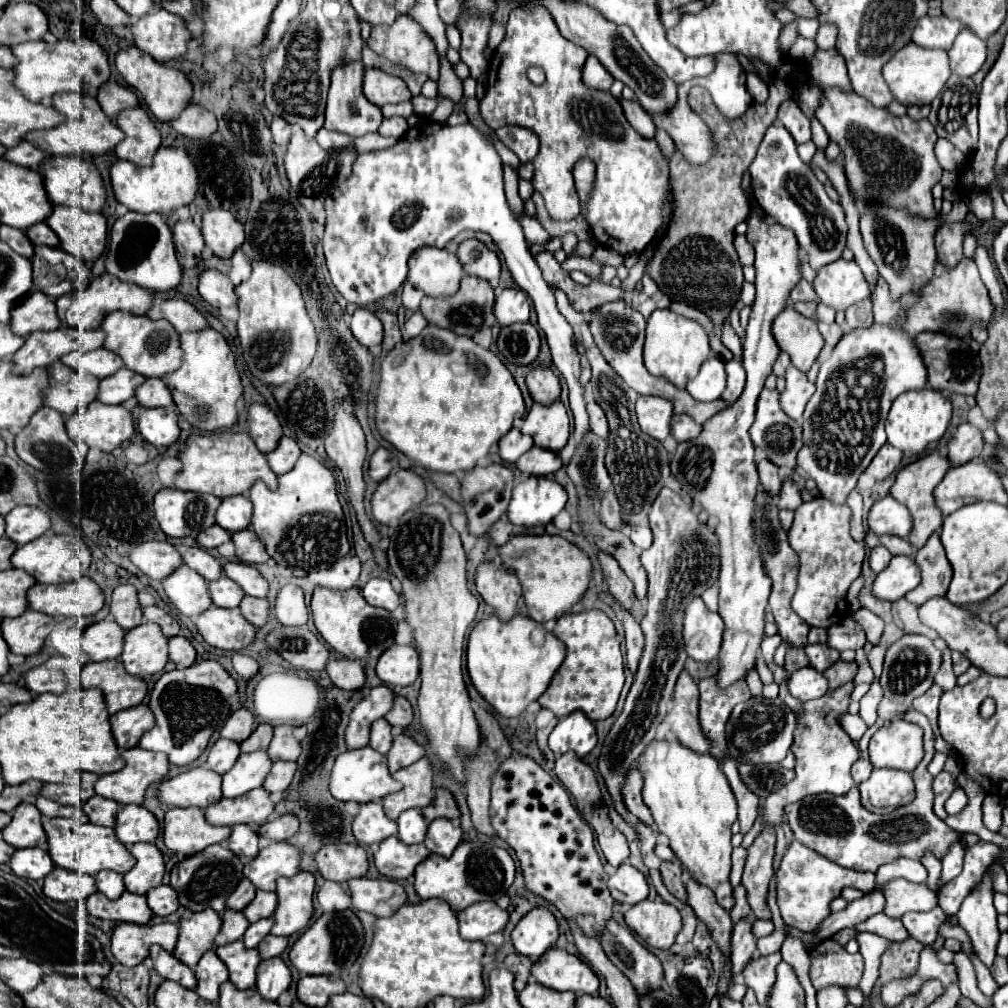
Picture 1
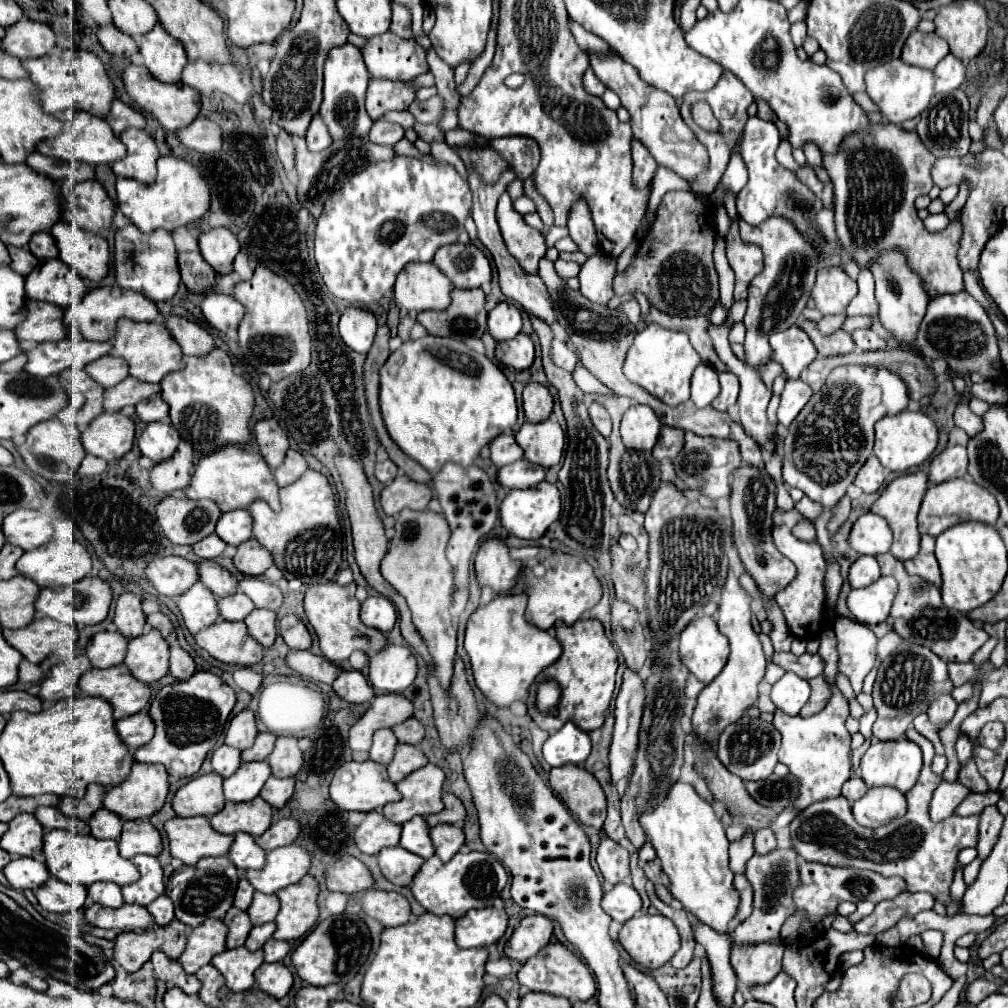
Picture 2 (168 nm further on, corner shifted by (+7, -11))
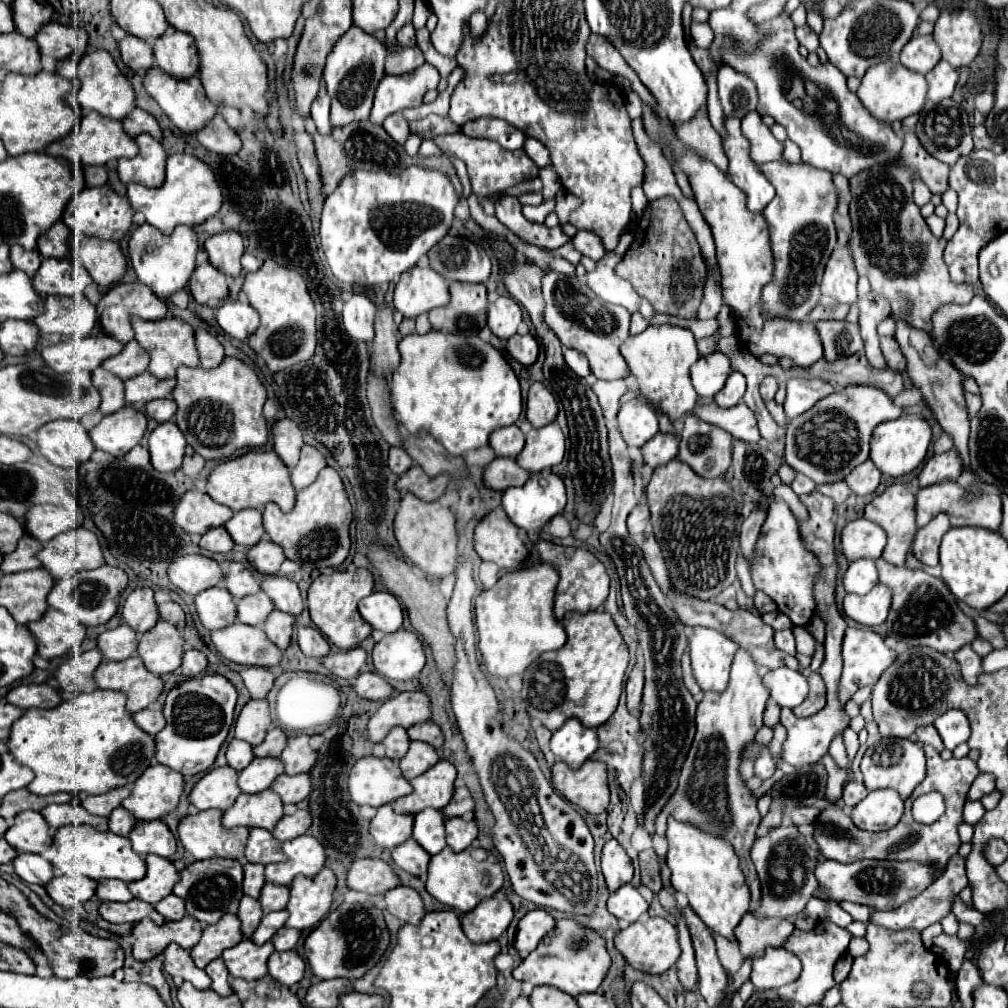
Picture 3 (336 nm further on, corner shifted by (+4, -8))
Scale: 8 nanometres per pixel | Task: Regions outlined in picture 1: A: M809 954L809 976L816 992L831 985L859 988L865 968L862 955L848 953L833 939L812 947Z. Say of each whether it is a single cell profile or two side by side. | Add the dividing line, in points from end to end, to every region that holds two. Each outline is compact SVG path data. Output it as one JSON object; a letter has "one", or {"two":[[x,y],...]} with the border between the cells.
{"A":"one"}

